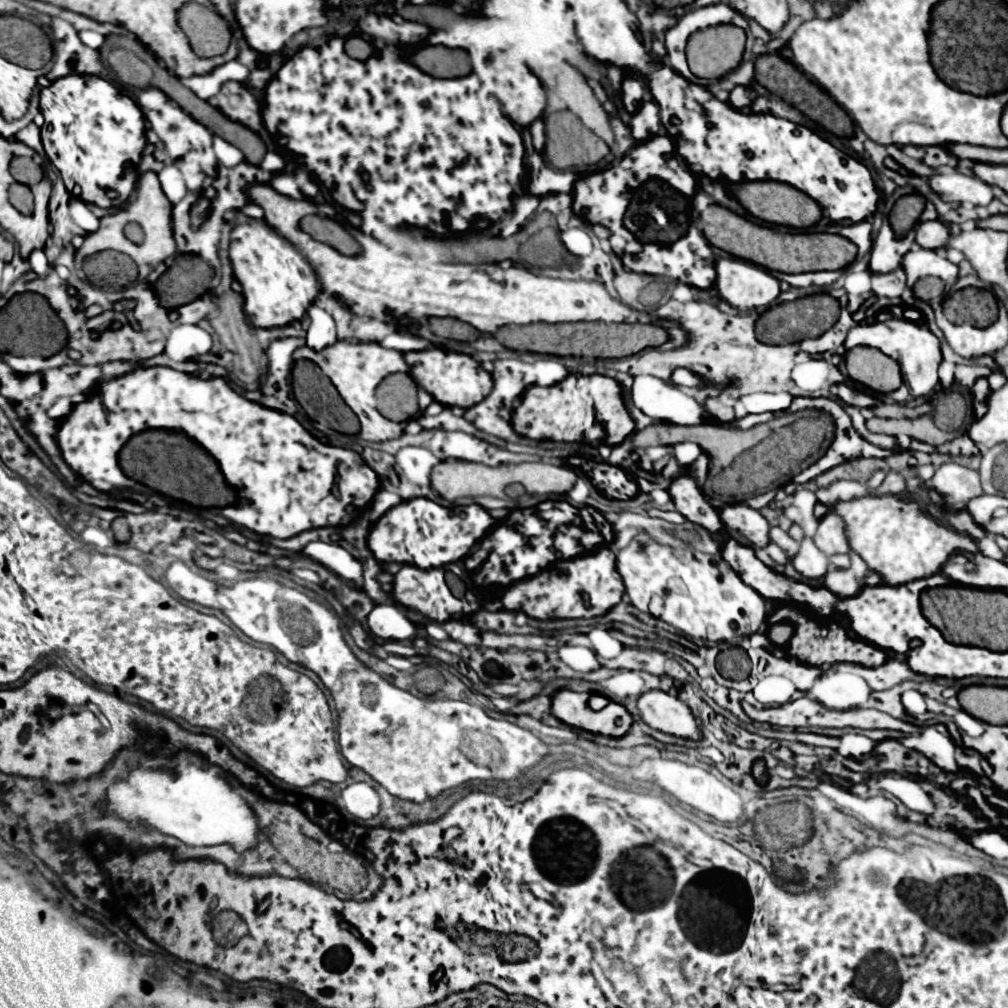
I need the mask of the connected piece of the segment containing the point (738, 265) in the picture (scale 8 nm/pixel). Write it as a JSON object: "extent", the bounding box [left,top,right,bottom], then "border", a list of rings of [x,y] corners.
{"extent":[716,257,780,309],"border":[[[720,257],[716,261],[716,289],[738,309],[758,309],[778,299],[780,281],[750,261]]]}

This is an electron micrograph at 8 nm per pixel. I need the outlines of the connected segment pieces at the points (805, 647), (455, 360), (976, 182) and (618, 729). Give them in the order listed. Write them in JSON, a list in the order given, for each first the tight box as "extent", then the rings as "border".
[{"extent":[768,605,888,667],"border":[[[780,605],[768,617],[768,625],[782,623],[782,621],[792,623],[796,627],[792,639],[786,645],[786,651],[788,651],[790,657],[798,659],[804,665],[816,665],[818,667],[822,663],[844,663],[844,661],[850,661],[850,663],[858,663],[858,665],[864,665],[864,667],[880,667],[888,659],[884,649],[880,649],[880,647],[876,647],[876,645],[872,645],[868,641],[862,641],[862,639],[852,639],[852,635],[848,635],[848,631],[840,623],[826,621],[826,623],[820,625],[820,621],[812,619],[810,615],[806,615],[798,607]]]},{"extent":[404,349,492,409],"border":[[[426,349],[426,351],[406,353],[404,359],[410,365],[410,375],[414,377],[414,381],[420,387],[424,387],[442,405],[448,405],[448,407],[458,405],[468,409],[474,403],[480,403],[482,399],[486,399],[486,395],[490,395],[492,391],[490,373],[470,355],[442,351],[442,349]]]},{"extent":[930,173,994,205],"border":[[[946,173],[930,177],[930,187],[944,201],[972,203],[972,205],[988,205],[994,199],[992,185],[980,181],[978,177],[968,177],[962,173]]]},{"extent":[552,689,632,737],"border":[[[560,689],[552,697],[552,713],[566,725],[608,737],[622,737],[630,729],[632,715],[620,703],[610,701],[604,709],[592,711],[588,699],[590,693]]]}]

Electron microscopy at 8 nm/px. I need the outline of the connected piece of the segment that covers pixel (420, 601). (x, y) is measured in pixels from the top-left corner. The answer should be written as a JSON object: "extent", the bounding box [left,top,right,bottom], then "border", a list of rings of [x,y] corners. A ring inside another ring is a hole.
{"extent":[392,565,482,623],"border":[[[404,565],[396,575],[394,575],[394,591],[392,597],[412,609],[418,609],[422,615],[444,623],[448,621],[454,613],[464,613],[464,615],[472,615],[482,607],[482,597],[480,595],[472,595],[472,603],[466,599],[458,599],[452,595],[452,591],[446,585],[444,579],[444,569],[420,569],[416,565]]]}

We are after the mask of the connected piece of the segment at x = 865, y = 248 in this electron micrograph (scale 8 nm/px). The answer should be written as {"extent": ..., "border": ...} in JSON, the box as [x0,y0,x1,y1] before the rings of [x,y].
{"extent":[828,221,872,259],"border":[[[862,221],[862,223],[854,223],[854,225],[828,225],[830,233],[840,233],[846,239],[850,239],[852,243],[858,245],[858,257],[862,259],[870,253],[872,249],[872,223],[870,221]]]}

